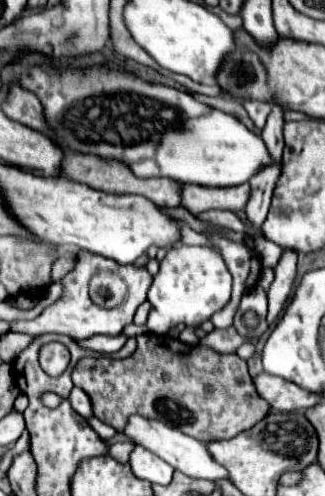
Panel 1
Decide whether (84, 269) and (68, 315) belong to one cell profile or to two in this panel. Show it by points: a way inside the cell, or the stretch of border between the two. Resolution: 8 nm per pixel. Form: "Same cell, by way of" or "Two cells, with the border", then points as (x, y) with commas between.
Same cell, by way of (82, 297)

